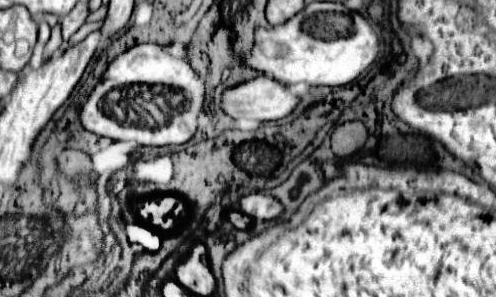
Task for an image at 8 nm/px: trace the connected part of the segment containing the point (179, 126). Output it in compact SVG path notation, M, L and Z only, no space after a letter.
M135 45L109 61L101 81L81 107L79 121L83 129L117 141L135 141L139 145L181 145L195 135L197 115L201 111L203 79L189 67L189 63L185 59L171 57L161 45Z

